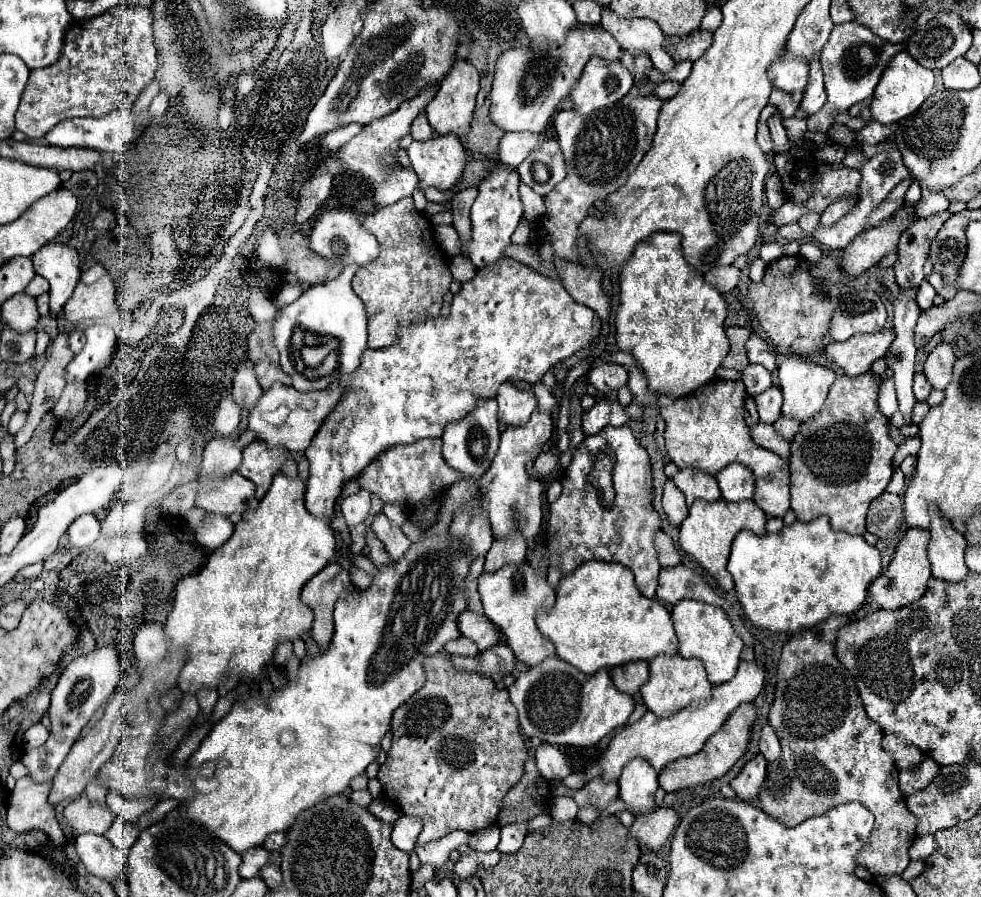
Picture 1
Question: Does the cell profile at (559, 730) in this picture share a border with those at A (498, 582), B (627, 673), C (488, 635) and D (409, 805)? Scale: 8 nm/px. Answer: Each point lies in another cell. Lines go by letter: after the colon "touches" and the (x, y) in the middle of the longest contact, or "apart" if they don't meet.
A: touches (542, 661)
B: touches (616, 687)
C: apart
D: touches (517, 714)

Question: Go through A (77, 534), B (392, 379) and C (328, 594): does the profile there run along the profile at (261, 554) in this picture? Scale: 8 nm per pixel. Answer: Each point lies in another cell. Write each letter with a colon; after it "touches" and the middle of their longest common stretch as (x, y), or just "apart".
A: apart
B: touches (309, 511)
C: touches (301, 592)

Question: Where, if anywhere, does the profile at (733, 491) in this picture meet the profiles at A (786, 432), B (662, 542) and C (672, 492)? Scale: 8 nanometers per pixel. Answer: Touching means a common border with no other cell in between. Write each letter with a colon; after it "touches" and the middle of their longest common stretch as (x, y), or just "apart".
A: apart
B: apart
C: apart

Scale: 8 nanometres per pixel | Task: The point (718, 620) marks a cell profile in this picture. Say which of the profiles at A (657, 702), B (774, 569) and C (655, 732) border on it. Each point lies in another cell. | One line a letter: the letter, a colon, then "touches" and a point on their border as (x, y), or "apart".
A: touches (701, 661)
B: apart
C: touches (731, 678)

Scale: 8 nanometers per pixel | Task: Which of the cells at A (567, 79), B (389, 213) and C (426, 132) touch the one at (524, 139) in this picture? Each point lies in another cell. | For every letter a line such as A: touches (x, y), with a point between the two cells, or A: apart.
A: touches (525, 130)
B: apart
C: apart

